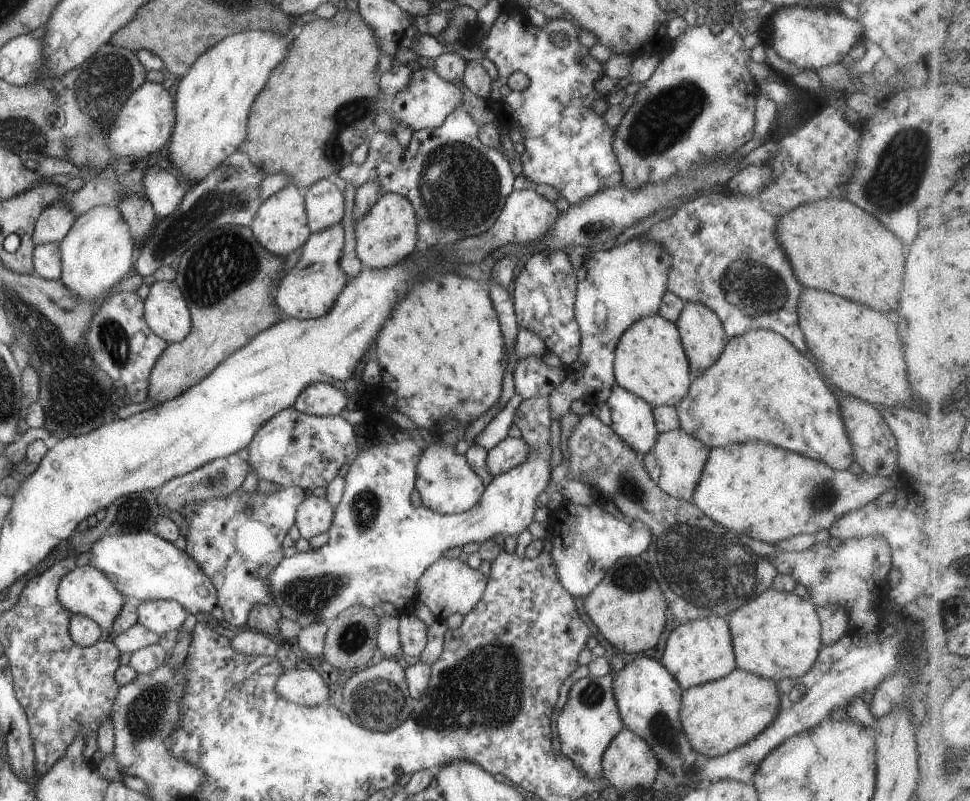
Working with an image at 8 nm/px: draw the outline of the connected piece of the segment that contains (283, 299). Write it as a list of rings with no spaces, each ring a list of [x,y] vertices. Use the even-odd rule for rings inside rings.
[[[341,222],[330,226],[330,229],[311,234],[302,247],[296,267],[284,276],[274,292],[275,304],[285,316],[294,319],[314,319],[326,315],[331,310],[339,293],[348,283],[348,276],[340,267],[344,244],[345,234]]]

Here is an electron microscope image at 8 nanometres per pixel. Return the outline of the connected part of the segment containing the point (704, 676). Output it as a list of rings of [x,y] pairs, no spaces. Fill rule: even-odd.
[[[708,615],[682,623],[670,634],[661,662],[684,690],[730,674],[737,666],[728,619]]]

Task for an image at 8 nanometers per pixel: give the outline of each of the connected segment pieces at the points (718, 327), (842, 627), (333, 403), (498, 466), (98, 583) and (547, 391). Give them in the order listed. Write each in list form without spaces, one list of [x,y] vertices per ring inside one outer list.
[[[686,301],[676,321],[682,344],[689,358],[691,378],[700,378],[716,360],[729,341],[718,315],[705,304]]]
[[[826,604],[816,607],[821,620],[821,644],[834,644],[844,633],[850,631],[849,610],[842,604]]]
[[[313,383],[300,392],[293,408],[303,414],[336,417],[345,409],[347,397],[334,385]]]
[[[507,437],[488,451],[486,466],[494,478],[525,462],[530,454],[530,446],[522,438]]]
[[[92,566],[75,567],[63,576],[57,589],[57,598],[62,607],[72,613],[79,613],[92,618],[102,629],[113,626],[121,607],[126,600],[115,590],[115,587],[103,576],[102,572]]]
[[[531,355],[518,360],[514,370],[516,391],[524,398],[535,395],[549,396],[567,378],[567,368],[552,369],[540,357]]]

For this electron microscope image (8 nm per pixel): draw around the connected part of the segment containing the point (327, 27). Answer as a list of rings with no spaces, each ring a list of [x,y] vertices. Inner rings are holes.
[[[348,10],[338,11],[337,14],[331,20],[319,19],[314,22],[308,22],[302,26],[302,32],[293,38],[288,57],[281,61],[281,64],[272,70],[268,83],[264,86],[264,89],[256,96],[250,113],[248,114],[247,123],[247,136],[241,143],[237,152],[245,153],[250,163],[259,169],[264,177],[276,175],[279,173],[285,173],[289,185],[295,185],[300,187],[303,191],[306,191],[310,186],[313,186],[321,179],[329,179],[332,175],[336,175],[342,171],[348,164],[351,164],[352,152],[363,142],[366,138],[366,129],[375,122],[374,104],[376,102],[377,92],[380,90],[378,84],[376,84],[375,78],[378,77],[374,71],[379,66],[380,51],[378,50],[377,38],[373,34],[372,30],[364,20],[361,18],[359,12],[353,12]]]

